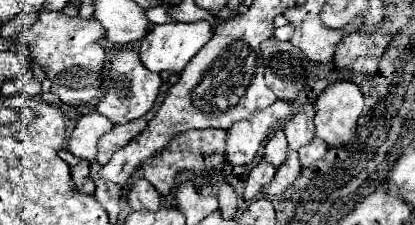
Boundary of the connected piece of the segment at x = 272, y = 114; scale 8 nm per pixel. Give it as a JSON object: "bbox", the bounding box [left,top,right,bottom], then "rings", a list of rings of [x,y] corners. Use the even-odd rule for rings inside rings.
{"bbox":[226,101,294,167],"rings":[[[276,101],[268,111],[256,113],[248,121],[234,123],[228,129],[226,155],[234,167],[246,167],[256,159],[258,147],[268,139],[268,135],[280,129],[294,115],[288,101]]]}

